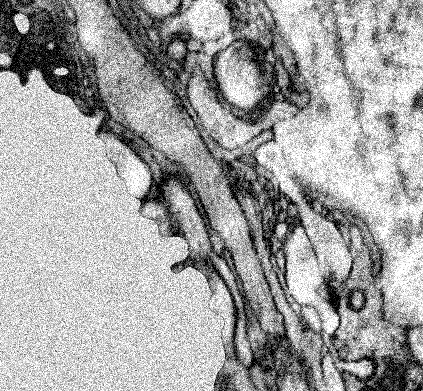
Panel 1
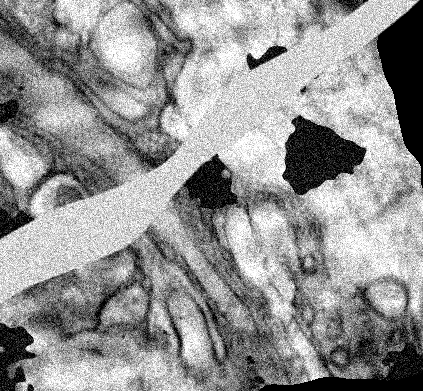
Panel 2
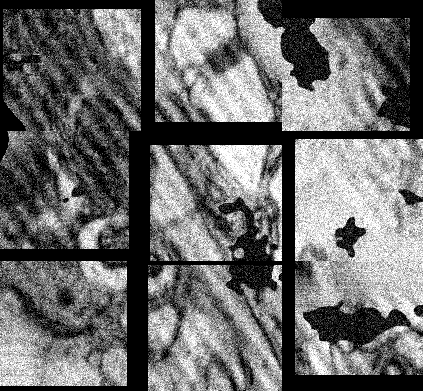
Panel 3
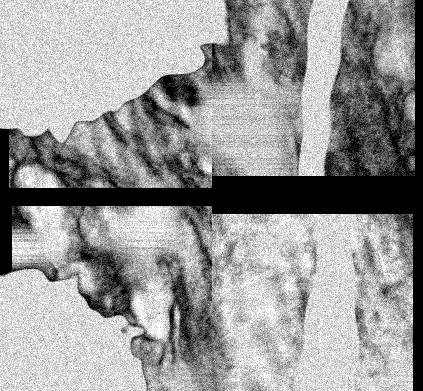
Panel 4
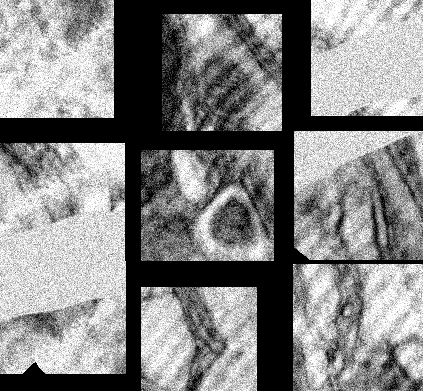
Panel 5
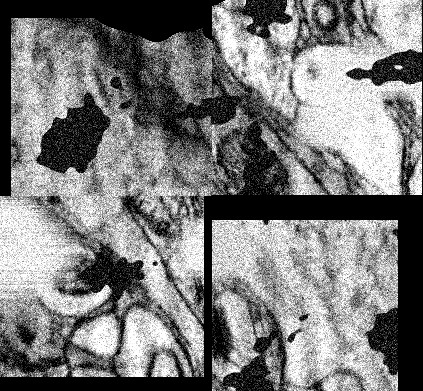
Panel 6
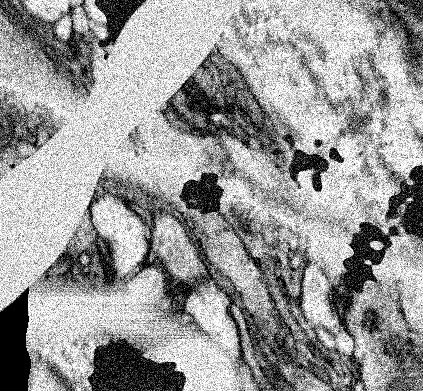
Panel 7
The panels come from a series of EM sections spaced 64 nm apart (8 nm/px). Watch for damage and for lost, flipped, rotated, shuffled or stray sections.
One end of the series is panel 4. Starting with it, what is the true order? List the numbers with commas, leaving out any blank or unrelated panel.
4, 7, 1, 2, 5, 6, 3

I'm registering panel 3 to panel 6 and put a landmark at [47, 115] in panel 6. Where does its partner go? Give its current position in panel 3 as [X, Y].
[306, 101]

